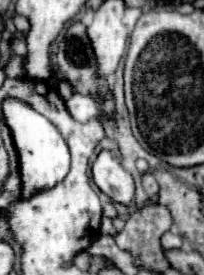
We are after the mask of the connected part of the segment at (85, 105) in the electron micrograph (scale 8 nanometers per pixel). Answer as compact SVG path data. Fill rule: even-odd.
M74 93L68 101L66 101L66 109L70 111L70 115L84 123L90 119L96 119L102 115L102 101L100 99L92 99L92 97L82 97L80 93Z

